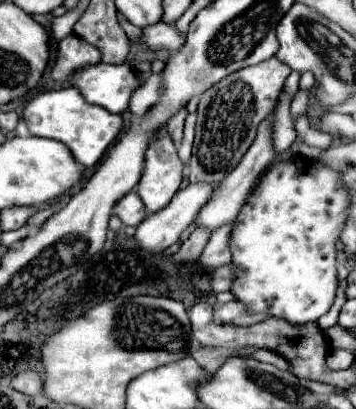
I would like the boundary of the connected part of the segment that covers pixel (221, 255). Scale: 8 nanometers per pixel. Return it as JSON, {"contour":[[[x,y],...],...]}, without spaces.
{"contour":[[[234,221],[232,223],[226,223],[224,227],[218,227],[212,233],[208,245],[204,247],[204,253],[200,255],[200,263],[206,269],[214,269],[214,267],[222,267],[226,263],[232,263],[232,251],[228,247],[232,227],[234,227]]]}

